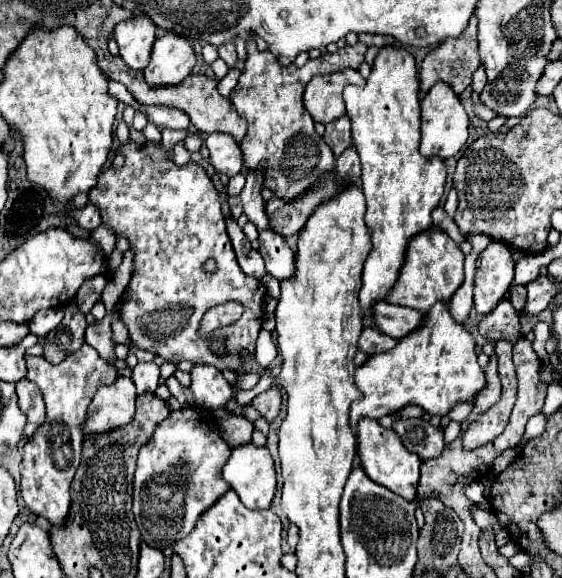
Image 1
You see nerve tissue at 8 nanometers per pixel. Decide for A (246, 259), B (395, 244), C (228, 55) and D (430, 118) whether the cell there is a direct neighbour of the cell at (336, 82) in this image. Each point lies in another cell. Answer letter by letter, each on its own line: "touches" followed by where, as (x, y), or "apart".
A: apart
B: touches (343, 89)
C: apart
D: apart

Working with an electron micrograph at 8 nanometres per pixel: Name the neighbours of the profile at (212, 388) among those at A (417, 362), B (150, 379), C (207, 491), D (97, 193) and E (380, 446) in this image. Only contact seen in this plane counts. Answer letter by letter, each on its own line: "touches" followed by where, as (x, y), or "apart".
A: apart
B: apart
C: touches (204, 407)
D: touches (210, 365)
E: apart

